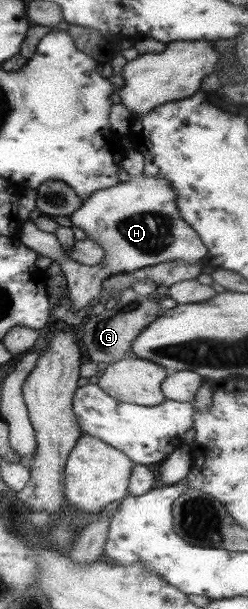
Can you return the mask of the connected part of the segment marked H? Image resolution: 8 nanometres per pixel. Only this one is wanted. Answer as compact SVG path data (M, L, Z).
M139 175L120 181L119 184L97 190L82 201L69 216L71 226L80 228L87 239L96 242L104 250L104 259L95 266L81 266L67 258L54 233L41 232L31 220L21 223L16 233L17 239L38 255L58 262L67 280L66 294L71 310L83 310L102 288L101 281L113 274L133 272L144 266L159 264L168 260L200 262L207 249L199 240L196 232L183 222L175 206L175 195L164 178L147 178Z

